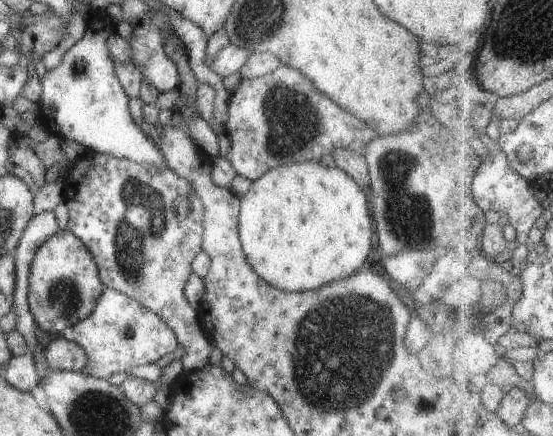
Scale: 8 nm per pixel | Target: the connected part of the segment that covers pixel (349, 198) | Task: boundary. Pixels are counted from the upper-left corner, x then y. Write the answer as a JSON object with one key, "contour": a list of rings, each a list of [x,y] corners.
{"contour":[[[318,161],[294,162],[279,165],[276,168],[269,169],[255,180],[252,180],[249,188],[239,199],[236,227],[244,259],[252,268],[252,271],[254,271],[261,280],[264,280],[266,284],[285,292],[304,292],[306,290],[315,290],[322,284],[343,280],[344,278],[351,276],[354,272],[360,271],[367,265],[366,257],[368,257],[370,247],[372,247],[372,240],[370,238],[372,237],[372,233],[374,233],[372,222],[372,219],[370,219],[370,210],[368,209],[368,197],[366,197],[366,191],[360,189],[356,185],[356,182],[343,171],[340,171],[336,167],[324,167],[320,165]]]}

